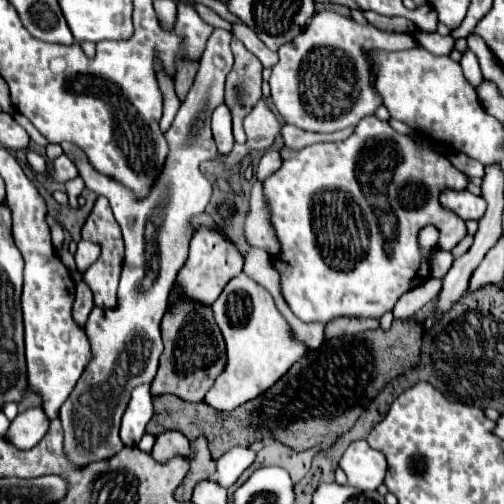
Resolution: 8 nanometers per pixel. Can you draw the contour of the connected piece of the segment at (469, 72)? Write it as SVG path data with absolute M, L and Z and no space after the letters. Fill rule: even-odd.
M466 50L462 54L462 60L460 60L460 66L464 70L464 76L466 80L472 84L472 86L478 86L482 82L482 72L480 72L480 64L478 64L478 58L472 50Z

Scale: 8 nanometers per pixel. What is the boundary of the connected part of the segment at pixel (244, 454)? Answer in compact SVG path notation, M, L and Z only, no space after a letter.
M234 448L230 452L226 452L218 462L216 462L216 476L214 480L222 486L222 488L230 488L240 474L254 462L256 452L252 452L250 448Z

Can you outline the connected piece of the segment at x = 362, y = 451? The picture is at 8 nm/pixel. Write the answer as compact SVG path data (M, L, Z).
M358 440L346 448L340 468L346 472L350 486L360 490L376 490L384 482L386 458L382 452L370 448L366 440Z

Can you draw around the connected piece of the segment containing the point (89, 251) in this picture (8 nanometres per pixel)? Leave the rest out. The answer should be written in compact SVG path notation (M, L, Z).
M80 240L80 242L78 242L78 250L76 250L76 254L74 254L74 258L76 258L76 268L78 268L80 272L84 272L86 268L89 268L99 257L98 250L100 253L100 248L96 246L96 244L92 244L92 242L88 242L88 240Z

